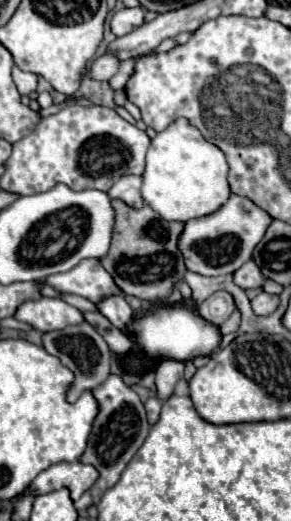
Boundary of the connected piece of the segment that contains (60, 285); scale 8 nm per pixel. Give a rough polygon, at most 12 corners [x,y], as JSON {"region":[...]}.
{"region":[[99,259],[81,261],[45,283],[99,303],[123,295]]}

